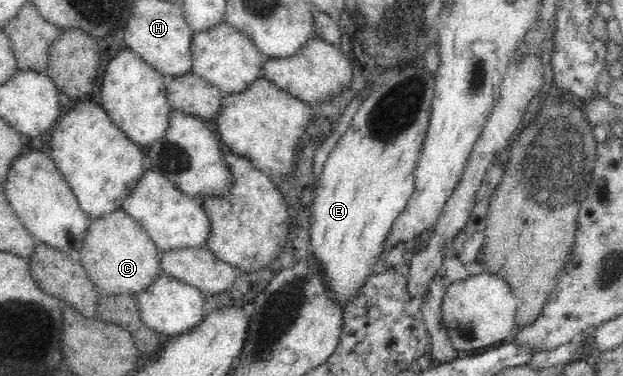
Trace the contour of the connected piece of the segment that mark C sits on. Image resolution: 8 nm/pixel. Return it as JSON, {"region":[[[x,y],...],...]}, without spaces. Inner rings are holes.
{"region":[[[123,210],[91,220],[81,252],[81,265],[90,281],[102,289],[103,295],[138,296],[163,275],[160,269],[161,253],[136,223]]]}

